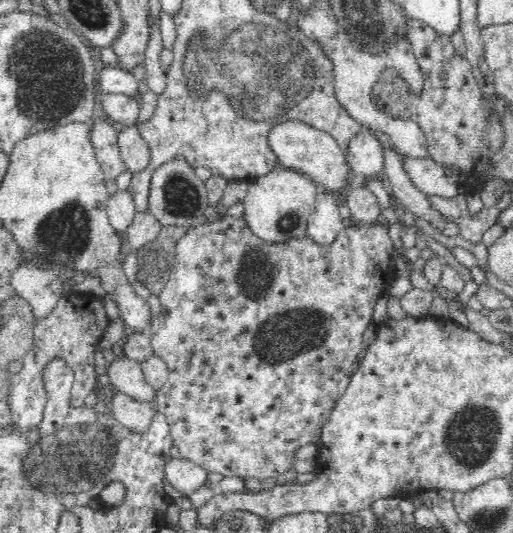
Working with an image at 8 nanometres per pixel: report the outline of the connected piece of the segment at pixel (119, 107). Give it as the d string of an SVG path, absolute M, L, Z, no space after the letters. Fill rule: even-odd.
M123 93L102 94L101 106L107 118L116 126L136 125L139 114L139 98L135 95Z

